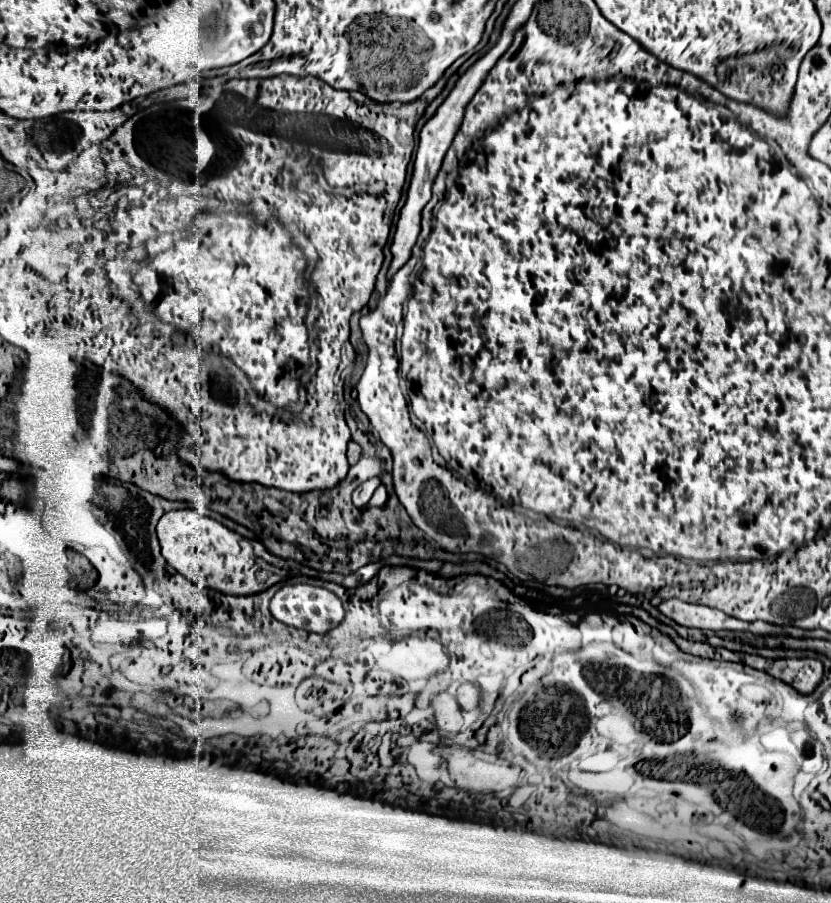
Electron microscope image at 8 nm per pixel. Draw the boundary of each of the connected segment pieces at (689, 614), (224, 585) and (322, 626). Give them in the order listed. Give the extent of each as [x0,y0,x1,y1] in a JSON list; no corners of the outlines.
[[659,598,777,634],[157,508,297,596],[271,584,345,634]]

